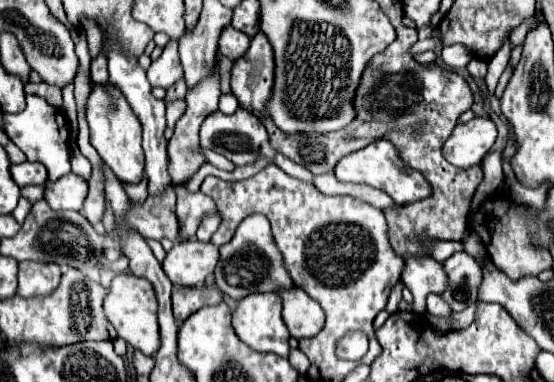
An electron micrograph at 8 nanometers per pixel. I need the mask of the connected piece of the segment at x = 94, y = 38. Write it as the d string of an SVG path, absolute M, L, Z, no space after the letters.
M83 20L83 30L87 34L87 44L89 44L89 56L97 58L97 54L101 52L101 42L103 42L103 34L99 30L99 26L93 20Z

